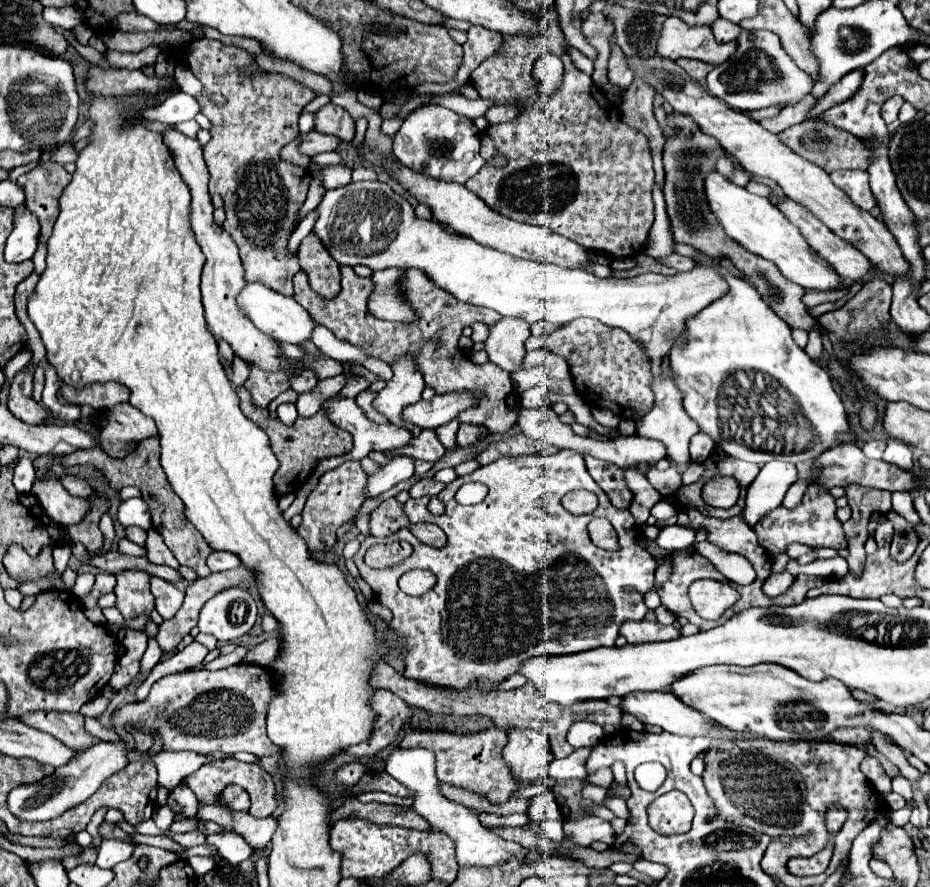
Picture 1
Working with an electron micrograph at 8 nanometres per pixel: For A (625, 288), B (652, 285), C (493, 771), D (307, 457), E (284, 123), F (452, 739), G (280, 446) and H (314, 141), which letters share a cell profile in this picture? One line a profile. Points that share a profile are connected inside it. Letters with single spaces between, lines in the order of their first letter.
A B
C F
D G
E
H

